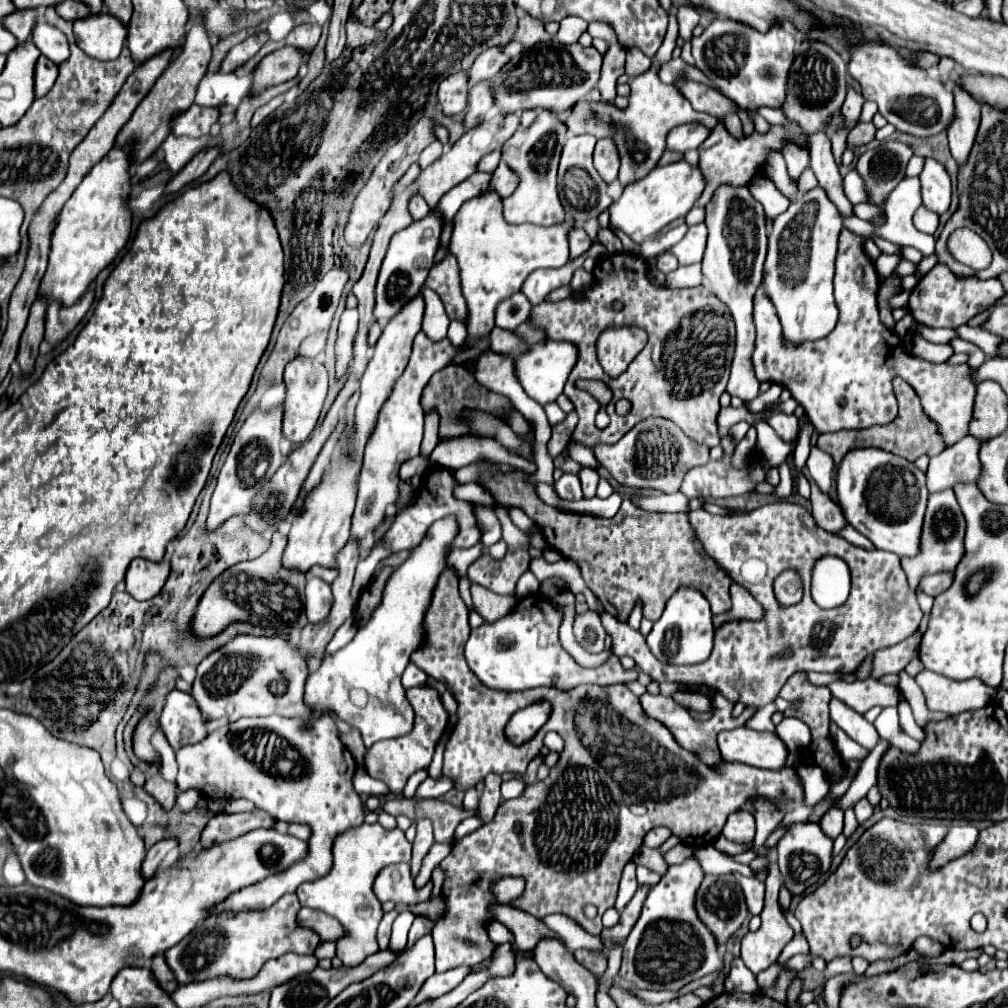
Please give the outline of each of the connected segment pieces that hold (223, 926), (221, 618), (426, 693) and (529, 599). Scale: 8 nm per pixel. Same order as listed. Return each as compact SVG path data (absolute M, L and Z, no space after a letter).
M295 894L283 896L271 908L265 910L247 910L247 912L223 912L211 918L205 918L187 938L165 952L165 960L175 974L179 984L189 984L195 978L207 980L219 974L229 974L235 978L253 978L261 966L271 960L279 958L287 952L297 954L313 954L315 946L321 938L309 930L297 926L297 912L299 900Z
M275 532L271 546L265 554L255 560L239 562L225 570L209 590L203 592L199 606L191 618L189 634L203 640L221 634L227 626L235 622L251 622L253 626L273 628L277 632L291 632L293 628L303 628L307 624L305 614L305 576L281 566L281 554L287 544L287 536Z
M429 686L411 688L411 690L407 690L407 698L409 698L409 702L415 710L415 728L413 728L413 732L409 736L403 736L403 738L377 742L367 750L367 760L365 760L369 776L375 778L375 780L385 782L391 792L403 792L409 776L431 764L435 744L441 738L441 734L447 726L447 720L449 720L449 714L445 712L437 690L433 690Z
M531 594L525 596L507 616L499 618L497 622L491 624L483 624L475 630L471 630L471 636L465 644L465 654L467 654L467 662L469 668L475 672L475 676L489 688L497 688L497 690L527 690L527 688L539 688L539 686L555 686L559 690L571 690L573 686L579 684L599 684L599 686L609 686L609 684L623 684L629 680L637 678L637 670L625 670L619 662L617 656L611 656L603 666L599 668L583 668L579 666L571 654L567 654L563 650L563 646L559 644L559 630L561 624L561 612L551 604L551 600L547 596L541 594Z

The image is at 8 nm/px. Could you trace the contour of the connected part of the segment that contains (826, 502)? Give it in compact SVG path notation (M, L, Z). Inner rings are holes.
M803 466L803 474L805 474L805 478L811 484L811 514L815 516L815 520L819 522L819 526L823 526L825 530L833 533L837 533L841 528L845 528L848 522L840 507L831 500L829 492L823 492L817 486L817 482L811 478L807 466Z

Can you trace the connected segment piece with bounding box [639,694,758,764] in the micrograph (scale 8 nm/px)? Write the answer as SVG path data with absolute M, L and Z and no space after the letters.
M643 694L643 696L639 696L639 700L641 700L641 706L643 706L643 710L645 710L645 714L647 716L651 716L651 718L655 718L655 720L659 720L659 722L663 722L673 734L675 734L675 740L683 746L683 748L687 748L687 750L695 750L695 752L699 752L699 756L703 758L703 762L705 764L717 764L719 762L719 748L717 748L717 742L715 742L715 738L717 738L717 734L721 732L721 730L731 730L740 726L743 726L746 721L753 716L753 714L758 710L755 706L750 706L749 708L745 708L743 713L737 718L731 718L731 710L733 710L733 704L727 700L727 698L723 698L721 694L719 694L719 706L715 708L715 712L711 714L711 718L709 720L705 720L705 722L699 722L699 720L693 720L691 718L691 714L689 714L689 710L687 708L683 708L683 706L679 706L673 698L667 698L667 696L651 696L651 694Z

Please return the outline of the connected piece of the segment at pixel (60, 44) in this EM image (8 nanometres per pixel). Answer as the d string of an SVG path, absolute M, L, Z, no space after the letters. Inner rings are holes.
M45 22L35 24L35 30L31 32L31 40L41 50L41 54L47 56L49 60L53 60L55 64L61 64L69 56L69 46L67 46L65 34L51 24L45 24Z

